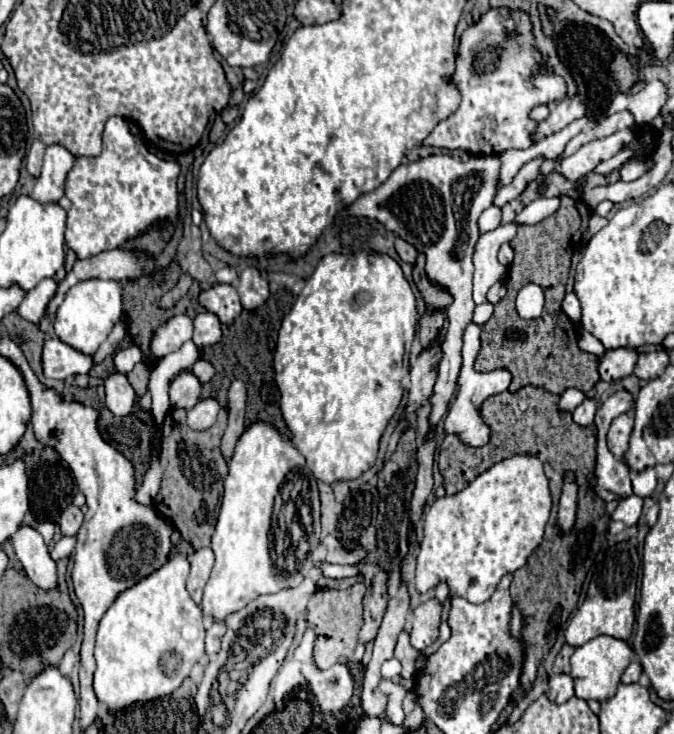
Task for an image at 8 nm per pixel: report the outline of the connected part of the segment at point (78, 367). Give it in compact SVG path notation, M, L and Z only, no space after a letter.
M51 337L43 347L43 373L51 379L67 379L77 373L89 373L93 355L81 353L59 337Z

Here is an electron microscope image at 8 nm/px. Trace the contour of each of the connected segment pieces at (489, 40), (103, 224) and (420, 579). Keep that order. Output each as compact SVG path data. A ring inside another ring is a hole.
M489 7L481 17L471 23L459 39L455 55L455 73L449 81L461 93L461 103L455 113L439 121L435 129L427 135L423 145L445 147L445 149L463 149L471 155L493 155L505 153L509 149L527 149L533 145L533 133L539 121L531 119L531 109L549 103L561 103L567 95L567 83L561 75L553 73L547 67L547 57L535 47L533 21L525 9L507 9L507 7Z
M111 117L103 131L103 151L99 157L77 157L71 177L67 177L65 195L71 199L73 207L67 213L65 241L77 253L79 259L87 259L103 249L121 247L127 239L145 231L147 227L163 221L177 221L177 175L179 163L165 161L149 153L135 135L131 135L129 125L123 117Z
M513 455L495 463L491 469L481 473L463 491L437 499L425 517L425 537L421 541L421 553L417 557L417 591L425 593L439 581L449 583L451 595L465 597L471 603L487 601L499 579L505 573L513 573L523 567L529 555L543 541L543 531L551 515L551 491L543 473L543 463L537 455Z

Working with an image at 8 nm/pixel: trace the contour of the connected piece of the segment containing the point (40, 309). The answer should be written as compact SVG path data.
M43 279L37 287L33 287L23 305L19 307L19 315L27 321L33 321L33 323L39 323L43 313L45 313L45 307L49 305L49 301L53 299L57 291L57 281L55 279Z

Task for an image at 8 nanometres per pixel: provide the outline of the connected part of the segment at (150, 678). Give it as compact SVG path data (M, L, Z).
M173 547L167 563L155 569L151 575L143 577L133 587L121 591L113 605L107 609L103 619L99 621L97 641L95 641L95 679L93 687L97 699L109 705L109 711L115 713L135 701L151 701L157 697L165 697L173 693L181 681L189 675L191 667L205 655L205 627L203 627L203 611L189 597L185 589L185 581L189 575L189 561L177 547Z

